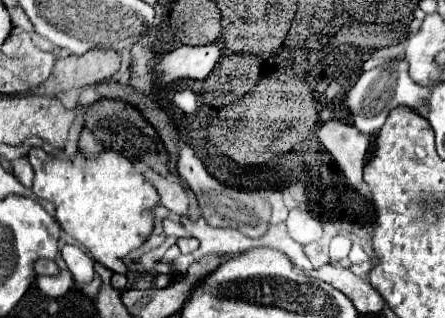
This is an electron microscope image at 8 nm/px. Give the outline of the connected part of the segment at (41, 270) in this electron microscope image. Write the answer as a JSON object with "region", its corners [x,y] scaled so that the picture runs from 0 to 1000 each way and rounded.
{"region":[[[83,818],[74,843],[79,843],[83,868],[119,868],[119,862],[133,855],[133,843],[119,818]]]}

